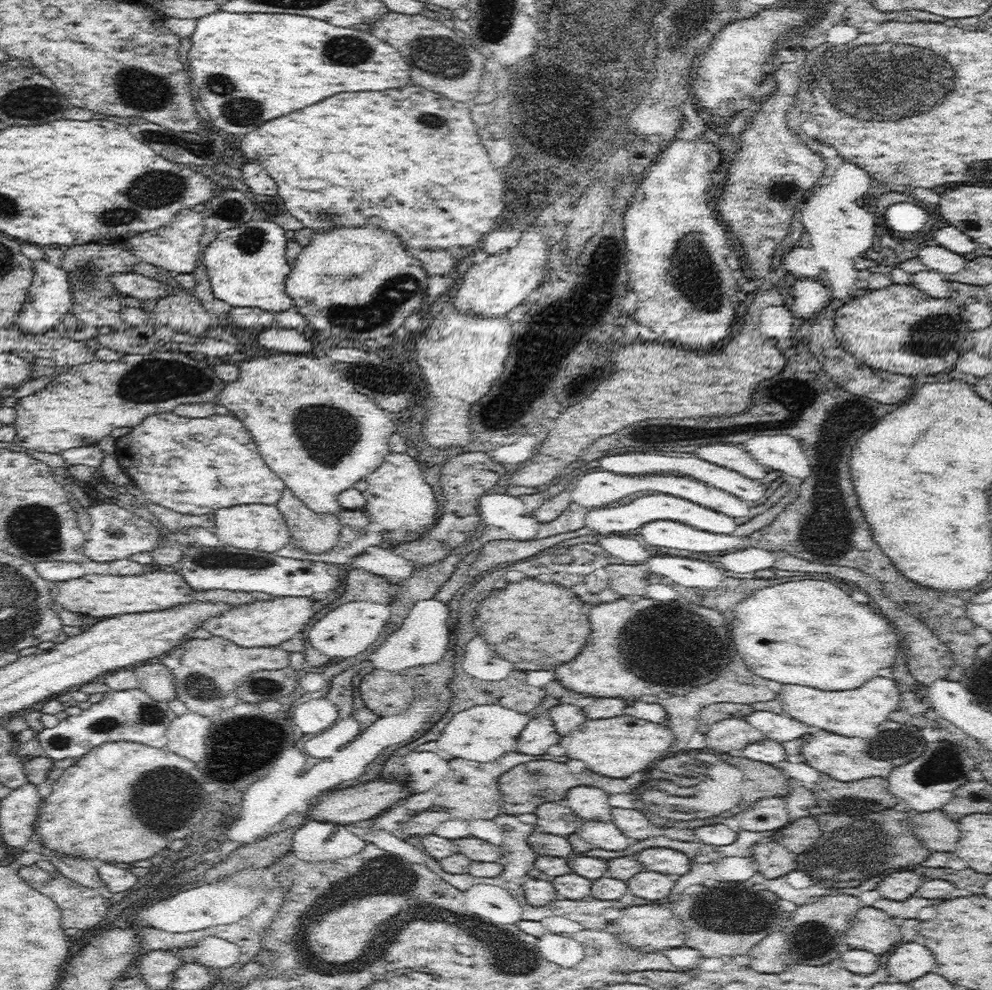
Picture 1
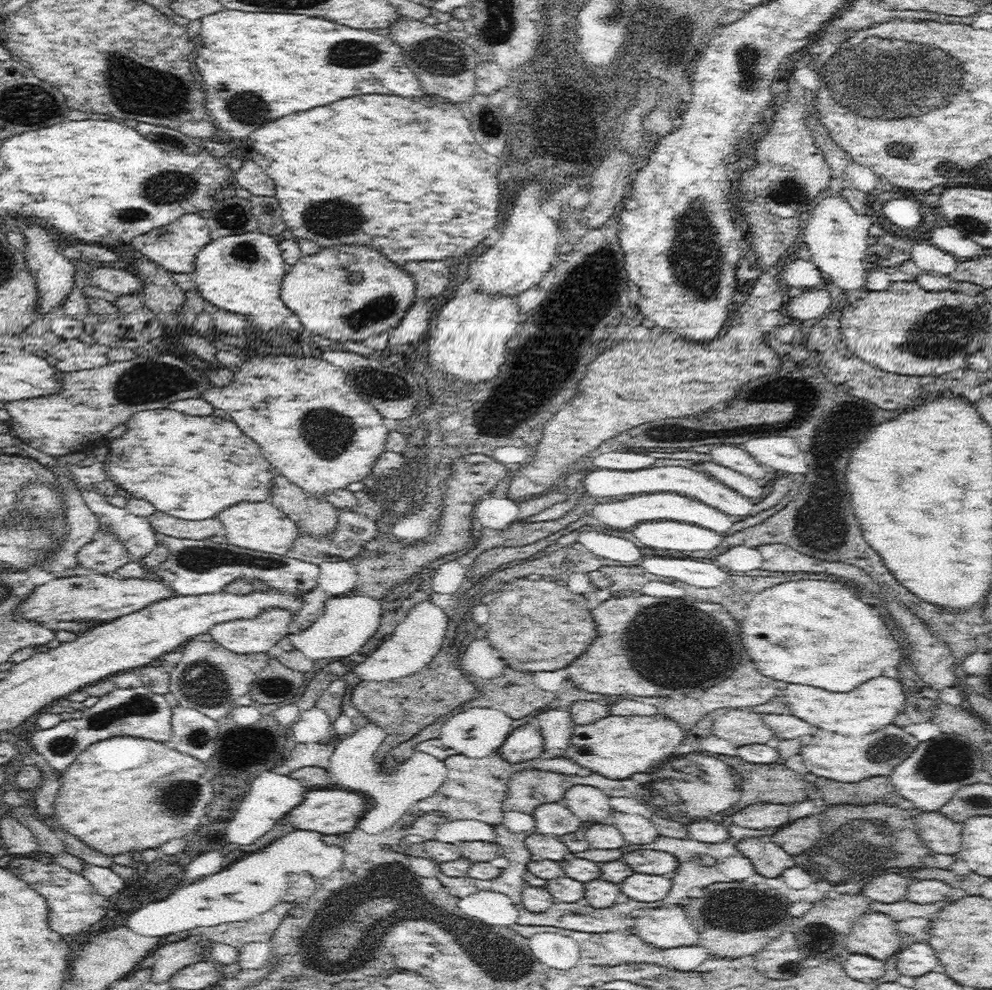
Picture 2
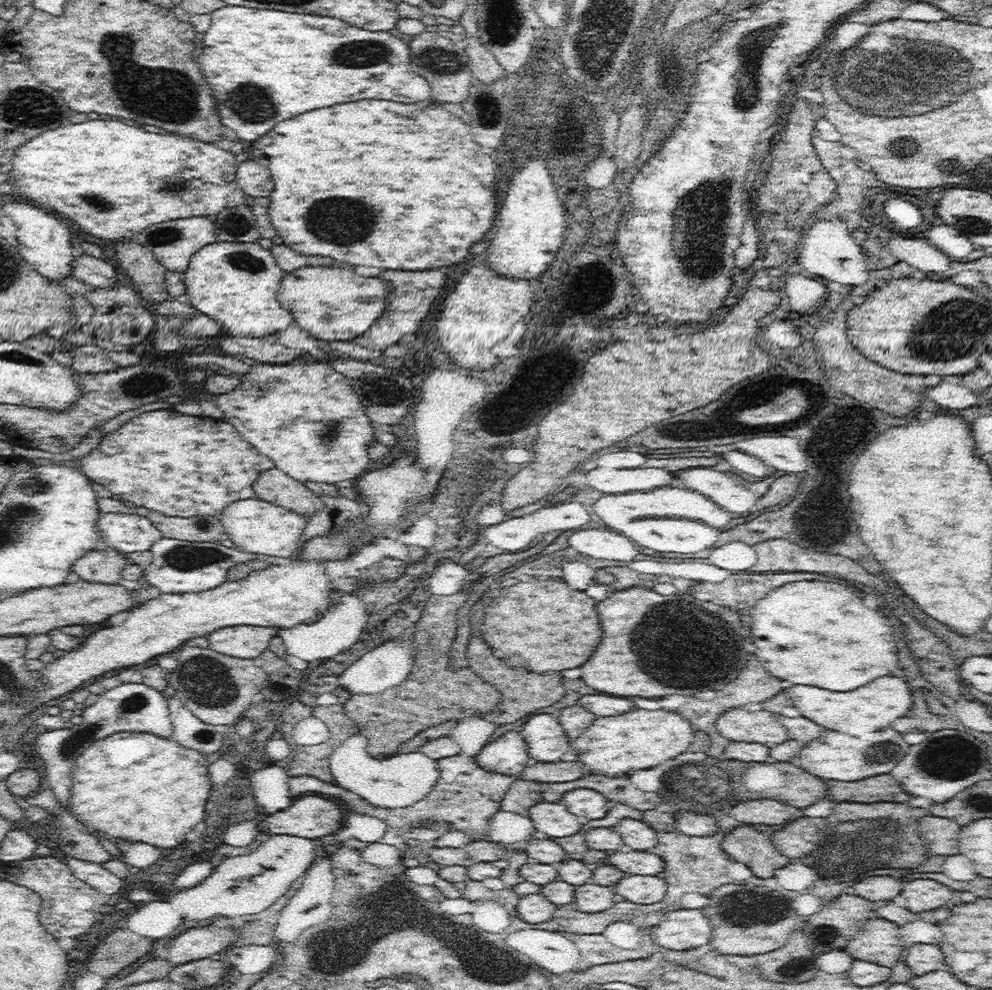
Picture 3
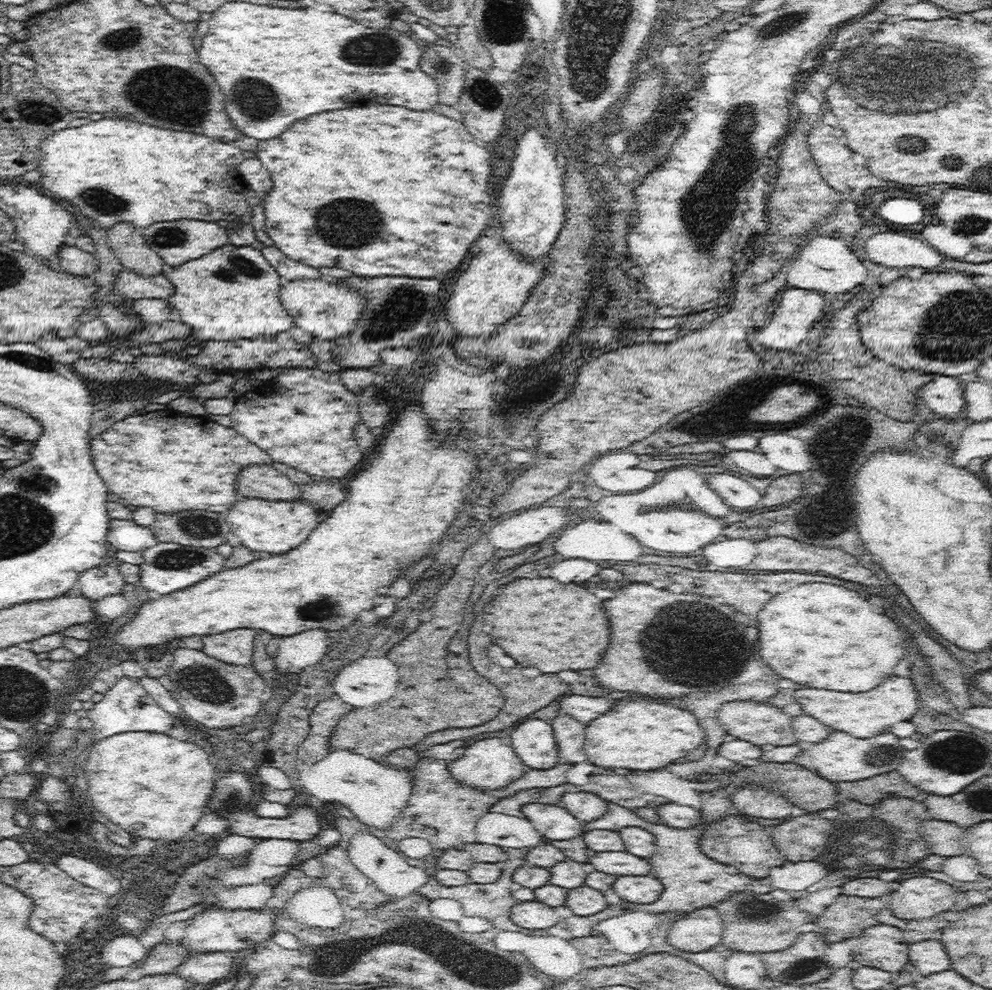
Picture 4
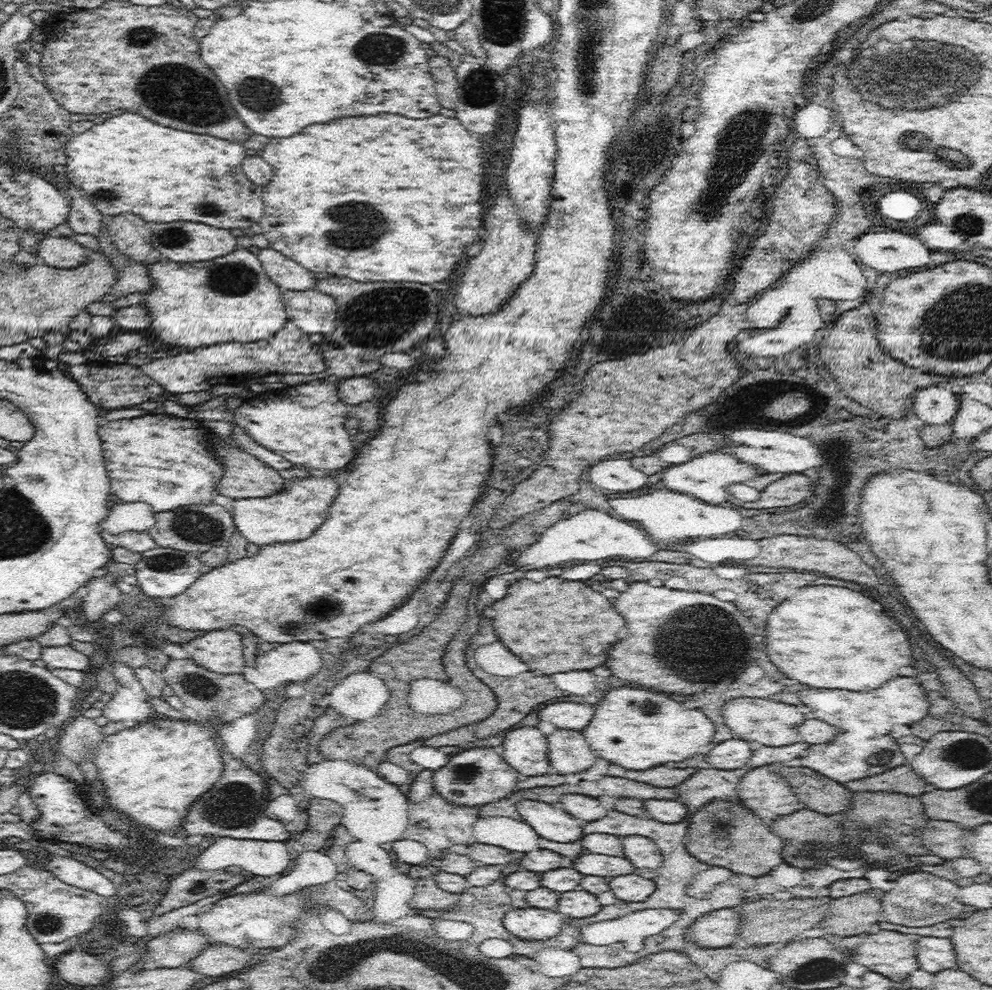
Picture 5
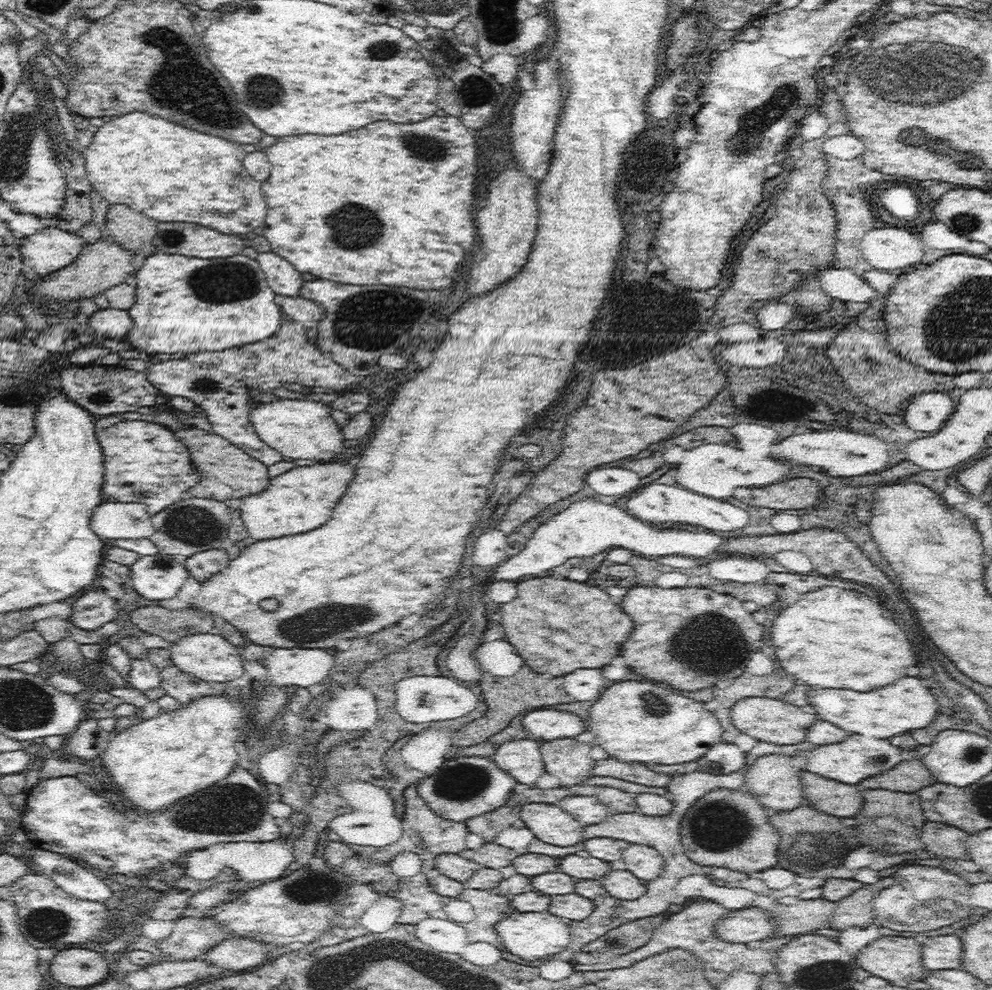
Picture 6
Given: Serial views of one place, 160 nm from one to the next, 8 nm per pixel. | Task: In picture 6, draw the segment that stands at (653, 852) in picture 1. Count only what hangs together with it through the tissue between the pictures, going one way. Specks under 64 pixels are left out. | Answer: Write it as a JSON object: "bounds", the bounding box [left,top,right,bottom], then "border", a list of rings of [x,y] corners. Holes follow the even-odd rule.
{"bounds":[558,855,612,881],"border":[[[569,855],[558,858],[560,872],[566,873],[576,880],[592,879],[601,881],[603,876],[612,871],[612,864],[598,858],[587,855],[580,857]]]}

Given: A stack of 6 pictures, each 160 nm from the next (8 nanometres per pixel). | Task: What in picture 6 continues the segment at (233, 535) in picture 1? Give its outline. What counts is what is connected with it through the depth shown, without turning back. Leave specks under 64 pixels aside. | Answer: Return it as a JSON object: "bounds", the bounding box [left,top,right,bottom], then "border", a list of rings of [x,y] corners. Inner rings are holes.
{"bounds":[237,462,354,541],"border":[[[326,462],[314,466],[296,466],[284,474],[270,479],[268,489],[261,494],[243,497],[237,507],[249,536],[262,541],[280,538],[288,534],[302,534],[328,522],[330,510],[344,496],[348,482],[354,478],[354,468],[350,464]]]}

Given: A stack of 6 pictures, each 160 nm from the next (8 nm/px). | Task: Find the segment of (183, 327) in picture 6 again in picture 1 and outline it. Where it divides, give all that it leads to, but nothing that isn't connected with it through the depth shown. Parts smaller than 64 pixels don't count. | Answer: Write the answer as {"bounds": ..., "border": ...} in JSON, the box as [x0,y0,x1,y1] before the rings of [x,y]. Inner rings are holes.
{"bounds":[202,217,294,313],"border":[[[256,217],[220,232],[202,252],[215,298],[233,307],[256,307],[272,313],[292,308],[294,301],[285,289],[292,265],[284,255],[288,241],[284,231],[280,225]]]}

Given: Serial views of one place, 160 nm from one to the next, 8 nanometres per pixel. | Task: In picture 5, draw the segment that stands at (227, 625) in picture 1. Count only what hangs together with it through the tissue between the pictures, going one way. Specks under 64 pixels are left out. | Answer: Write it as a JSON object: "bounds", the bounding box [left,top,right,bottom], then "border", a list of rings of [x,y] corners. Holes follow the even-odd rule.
{"bounds":[184,630,245,674],"border":[[[226,630],[205,631],[200,638],[184,642],[188,657],[218,674],[242,673],[245,668],[240,633]]]}

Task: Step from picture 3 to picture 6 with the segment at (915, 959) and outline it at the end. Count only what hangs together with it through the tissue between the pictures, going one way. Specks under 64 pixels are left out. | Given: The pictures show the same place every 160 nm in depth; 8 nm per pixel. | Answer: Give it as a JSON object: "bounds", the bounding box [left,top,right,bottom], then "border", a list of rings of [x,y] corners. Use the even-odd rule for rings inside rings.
{"bounds":[922,934,962,972],"border":[[[936,934],[922,945],[922,963],[929,972],[962,968],[962,942],[958,935]]]}

